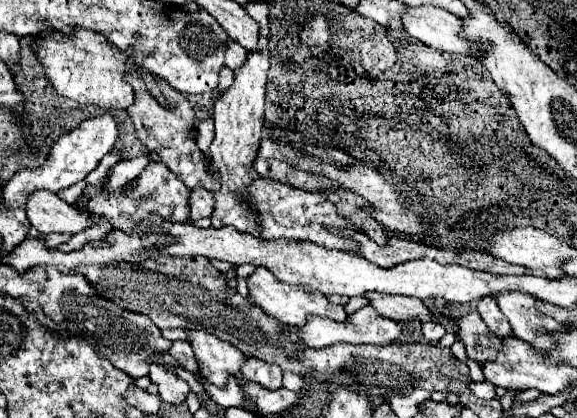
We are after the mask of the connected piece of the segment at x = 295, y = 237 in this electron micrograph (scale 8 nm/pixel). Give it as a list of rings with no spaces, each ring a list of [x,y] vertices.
[[[265,177],[255,179],[249,189],[245,191],[249,197],[249,203],[259,211],[259,231],[263,239],[285,239],[285,241],[311,241],[315,245],[337,249],[337,251],[349,251],[355,255],[361,255],[359,243],[351,241],[351,237],[339,237],[331,233],[331,229],[355,229],[351,221],[345,217],[339,217],[337,207],[321,193],[307,193],[293,185],[285,185],[283,181],[271,181]]]

